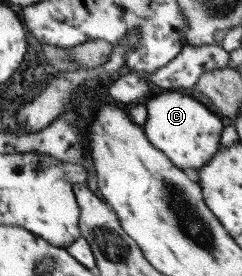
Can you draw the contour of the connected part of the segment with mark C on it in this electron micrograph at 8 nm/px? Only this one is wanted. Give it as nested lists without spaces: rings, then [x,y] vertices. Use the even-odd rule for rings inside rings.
[[[167,91],[157,94],[144,104],[147,118],[142,127],[147,141],[167,156],[167,159],[180,170],[197,169],[217,152],[217,144],[224,124],[201,103],[183,95],[181,91]]]

